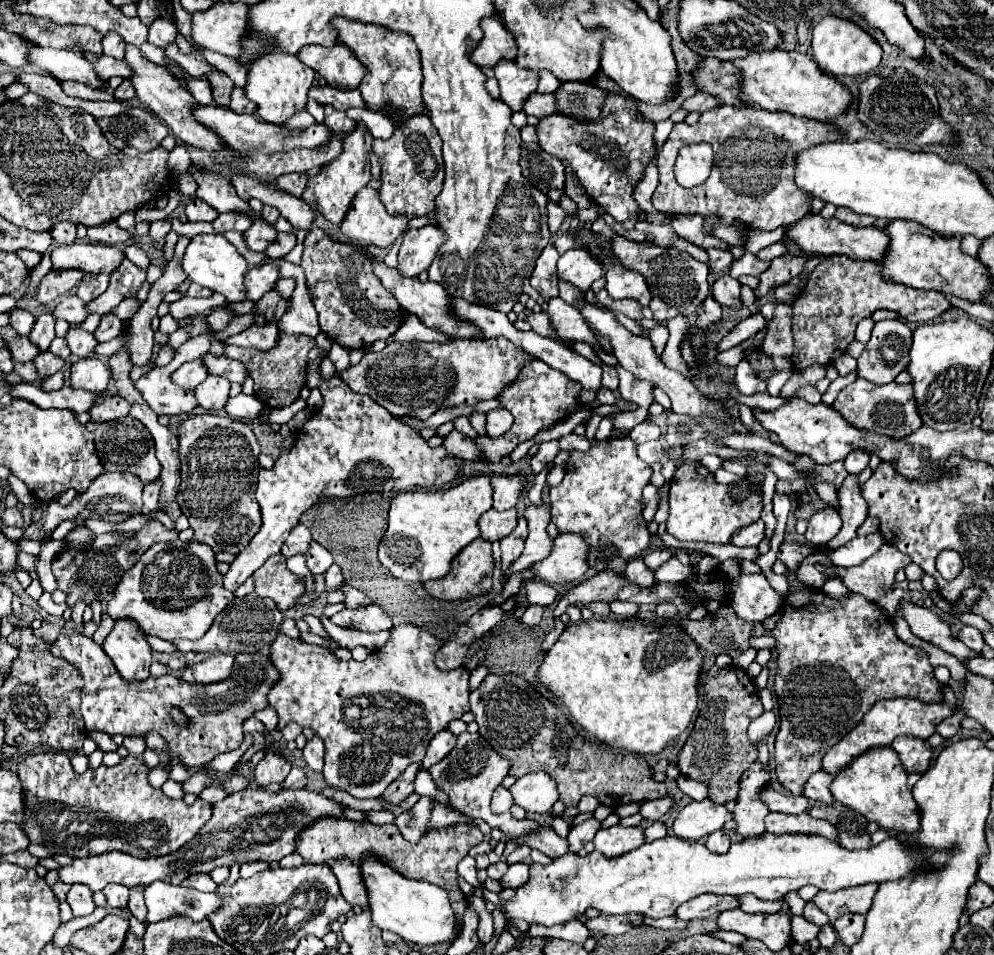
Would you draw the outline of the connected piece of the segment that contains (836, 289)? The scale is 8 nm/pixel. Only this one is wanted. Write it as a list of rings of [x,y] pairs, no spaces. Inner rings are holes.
[[[842,254],[824,258],[814,274],[810,272],[804,296],[792,304],[794,320],[794,358],[792,364],[796,370],[804,370],[812,364],[832,364],[846,353],[850,342],[854,340],[856,324],[864,318],[870,318],[872,312],[886,308],[896,312],[902,320],[914,324],[926,324],[936,320],[942,312],[950,308],[950,302],[936,290],[916,290],[904,284],[892,284],[890,280],[876,280],[876,262],[852,260]]]

